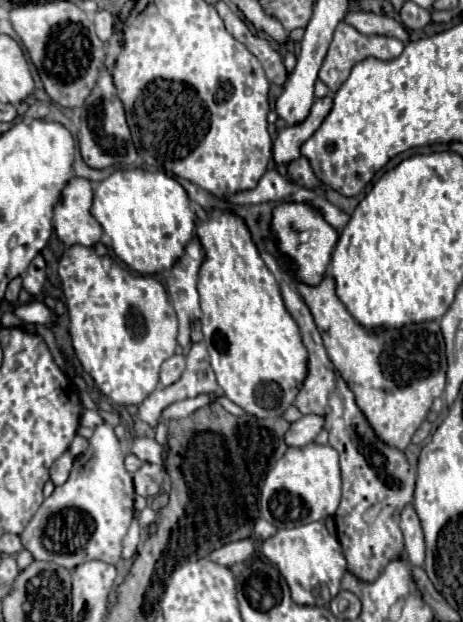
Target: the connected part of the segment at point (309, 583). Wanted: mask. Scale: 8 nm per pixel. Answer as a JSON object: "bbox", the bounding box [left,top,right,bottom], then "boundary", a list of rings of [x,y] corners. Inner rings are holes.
{"bbox":[262,522,346,606],"boundary":[[[310,522],[290,530],[278,530],[276,536],[262,542],[262,556],[272,562],[286,578],[292,600],[296,604],[328,606],[330,600],[340,592],[340,580],[346,572],[346,558],[336,536],[328,532],[324,522]]]}

